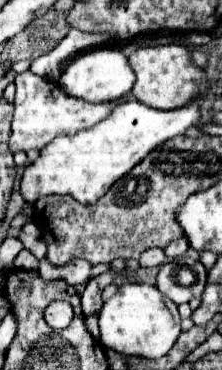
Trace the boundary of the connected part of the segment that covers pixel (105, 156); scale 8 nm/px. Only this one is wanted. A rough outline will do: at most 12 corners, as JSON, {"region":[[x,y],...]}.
{"region":[[130,99],[56,137],[24,169],[24,201],[96,203],[200,119]]}

